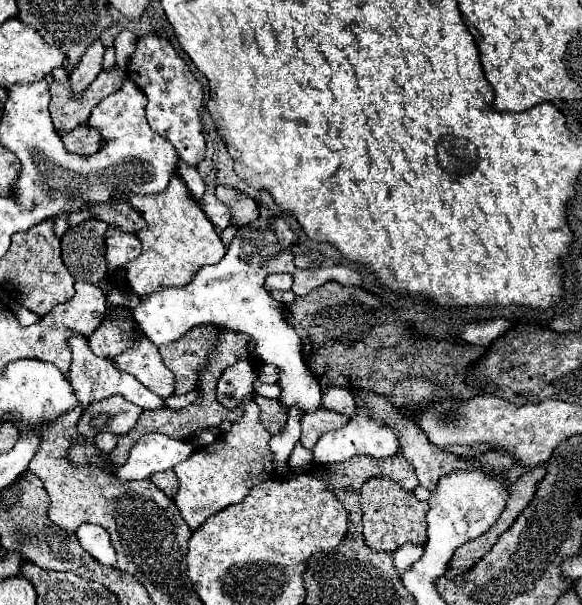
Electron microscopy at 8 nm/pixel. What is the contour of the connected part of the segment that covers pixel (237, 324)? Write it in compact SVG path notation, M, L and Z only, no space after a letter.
M283 217L255 219L247 227L239 227L235 239L227 247L225 257L211 267L203 267L187 287L169 287L149 295L135 311L133 317L143 331L157 347L177 341L195 325L213 323L233 333L251 335L255 341L255 361L259 365L271 363L279 369L279 381L265 384L256 379L253 387L256 394L267 398L277 398L285 409L297 407L303 413L317 411L321 407L321 391L317 379L307 371L301 357L301 341L295 329L285 321L283 307L263 289L263 281L269 273L290 273L293 276L292 291L303 296L327 281L337 281L341 285L361 285L357 271L335 265L335 267L317 267L299 269L293 265L291 245L295 243L295 233L283 221Z

